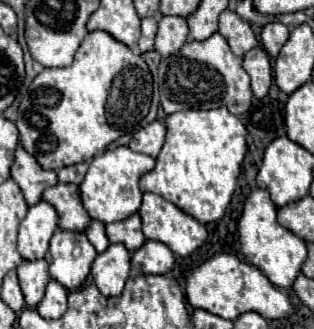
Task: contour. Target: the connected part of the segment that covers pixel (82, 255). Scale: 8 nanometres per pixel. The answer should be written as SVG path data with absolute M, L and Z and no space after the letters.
M57 229L51 237L45 261L49 265L51 279L57 279L57 283L61 283L67 291L77 291L77 287L87 283L95 257L97 251L85 233Z

